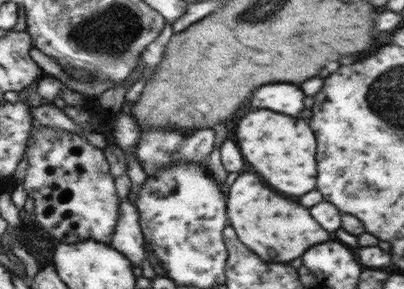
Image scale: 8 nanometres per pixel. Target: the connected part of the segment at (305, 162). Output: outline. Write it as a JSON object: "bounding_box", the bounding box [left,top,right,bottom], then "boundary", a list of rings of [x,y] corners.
{"bounding_box":[235,110,315,196],"boundary":[[[255,110],[237,122],[235,142],[243,160],[259,176],[265,176],[271,188],[289,196],[303,196],[315,188],[315,136],[303,120],[271,110]]]}

